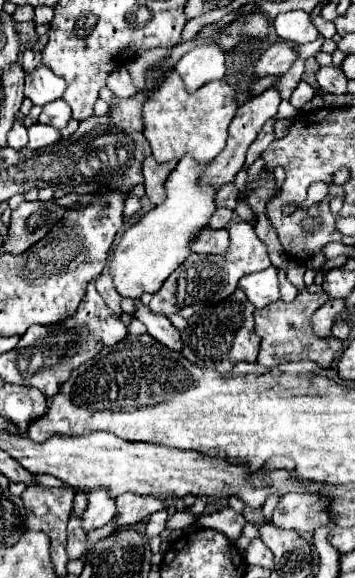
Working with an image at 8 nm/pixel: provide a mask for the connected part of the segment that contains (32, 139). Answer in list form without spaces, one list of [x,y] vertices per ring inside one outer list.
[[[35,123],[29,127],[29,143],[27,147],[31,151],[35,149],[41,149],[41,147],[47,147],[47,145],[53,145],[61,139],[61,133],[49,125],[41,125],[41,123]]]

